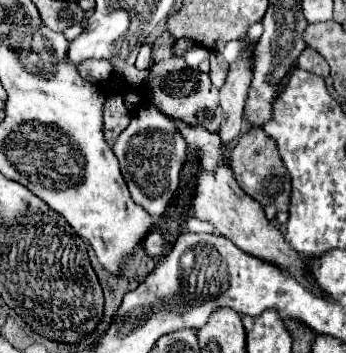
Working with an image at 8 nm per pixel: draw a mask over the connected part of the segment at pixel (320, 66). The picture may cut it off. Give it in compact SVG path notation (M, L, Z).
M305 49L301 55L299 55L299 61L297 61L297 67L313 73L313 75L319 75L319 77L327 77L329 75L329 65L327 61L313 49Z

